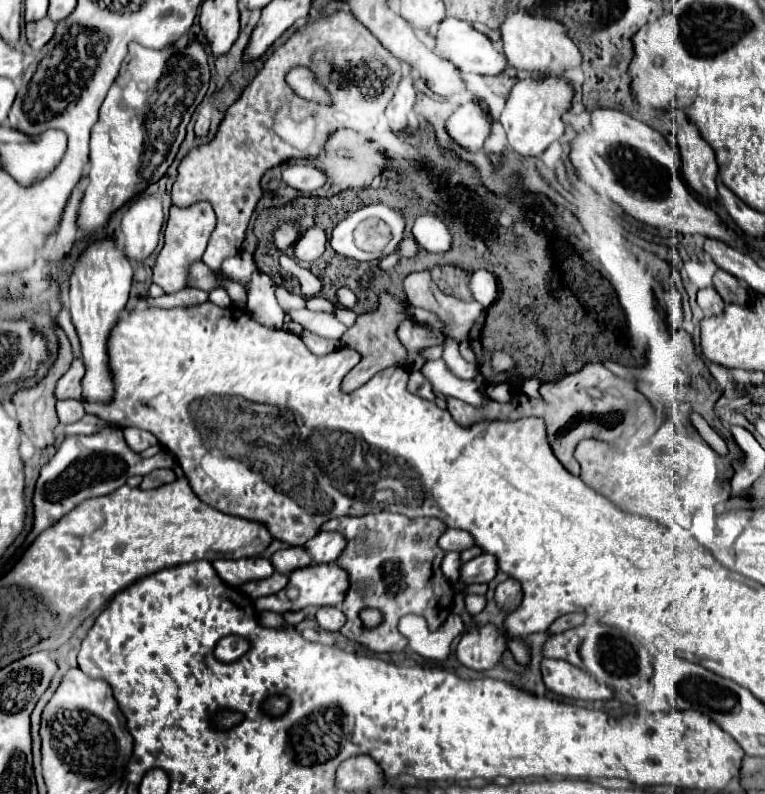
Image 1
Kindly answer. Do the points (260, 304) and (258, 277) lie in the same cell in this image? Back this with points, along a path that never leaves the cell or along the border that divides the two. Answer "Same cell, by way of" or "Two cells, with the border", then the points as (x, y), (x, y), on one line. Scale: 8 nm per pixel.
Same cell, by way of (255, 291)

